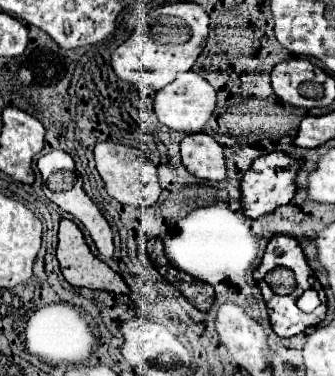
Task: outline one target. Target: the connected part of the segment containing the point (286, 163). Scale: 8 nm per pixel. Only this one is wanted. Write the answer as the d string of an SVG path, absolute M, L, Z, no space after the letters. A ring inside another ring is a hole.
M270 152L254 160L240 182L240 190L242 190L240 204L242 204L244 216L248 216L250 220L256 220L264 214L272 214L278 206L288 204L296 190L296 184L294 184L296 172L298 172L298 164L294 162L294 158L290 158L284 152ZM278 170L284 170L284 172L278 172Z

